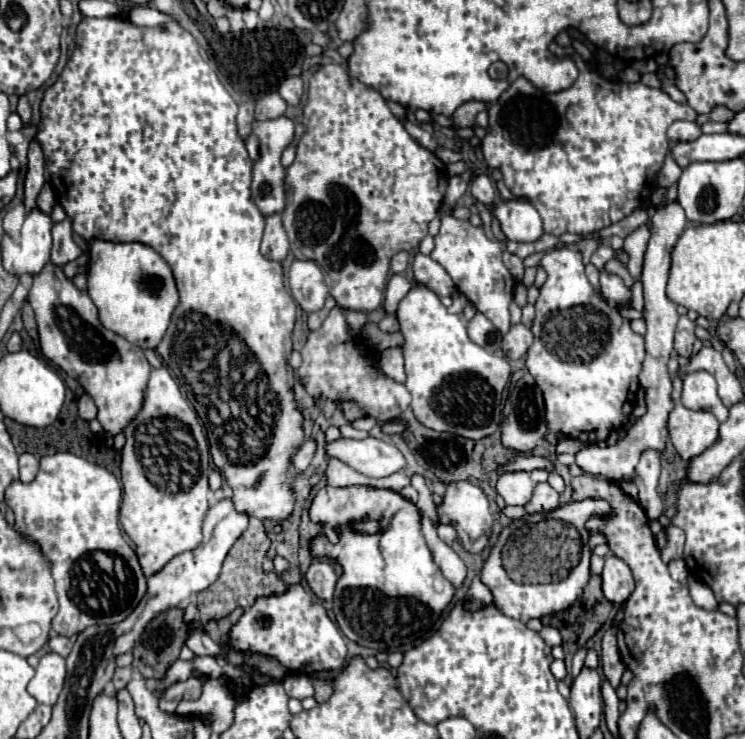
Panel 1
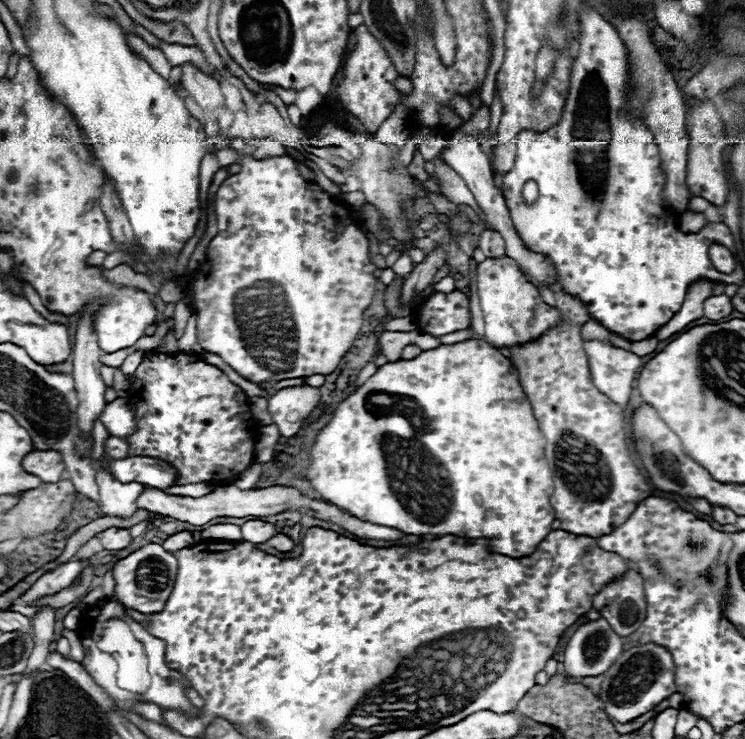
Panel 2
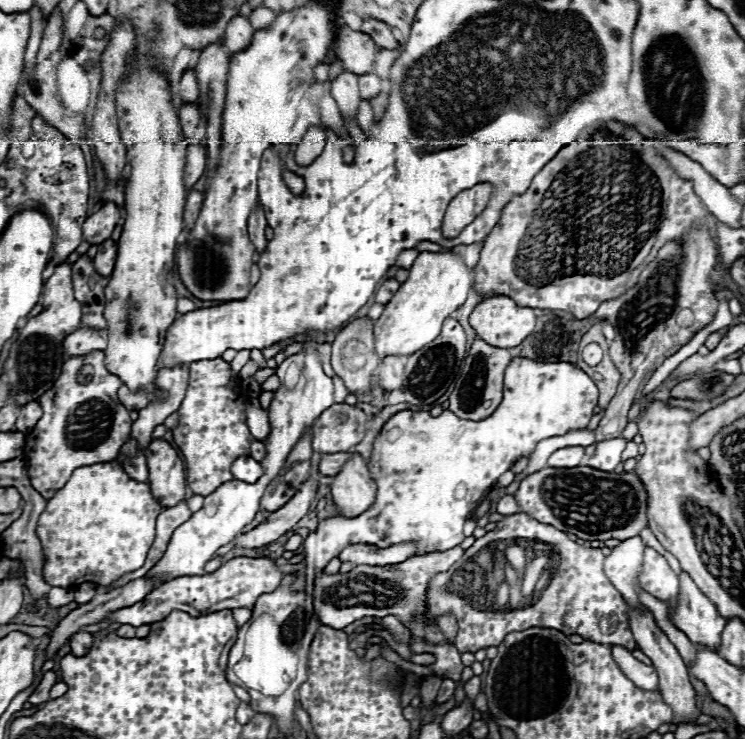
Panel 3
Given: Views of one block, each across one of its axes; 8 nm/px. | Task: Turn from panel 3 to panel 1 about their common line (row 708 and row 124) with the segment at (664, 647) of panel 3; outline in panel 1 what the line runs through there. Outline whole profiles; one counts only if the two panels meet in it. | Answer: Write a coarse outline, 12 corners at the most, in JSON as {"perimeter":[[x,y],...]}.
{"perimeter":[[678,120],[668,128],[670,142],[690,142],[702,134],[696,122]]}

